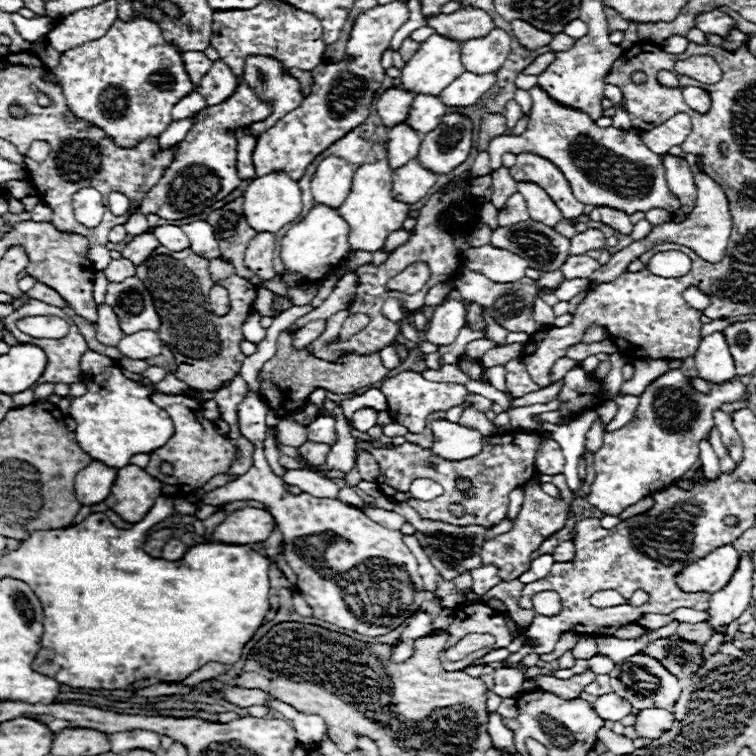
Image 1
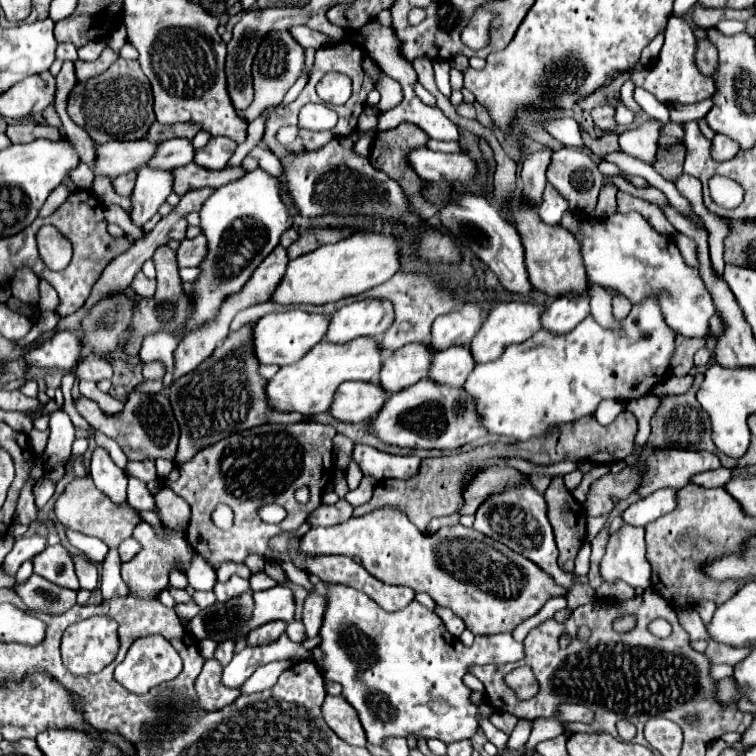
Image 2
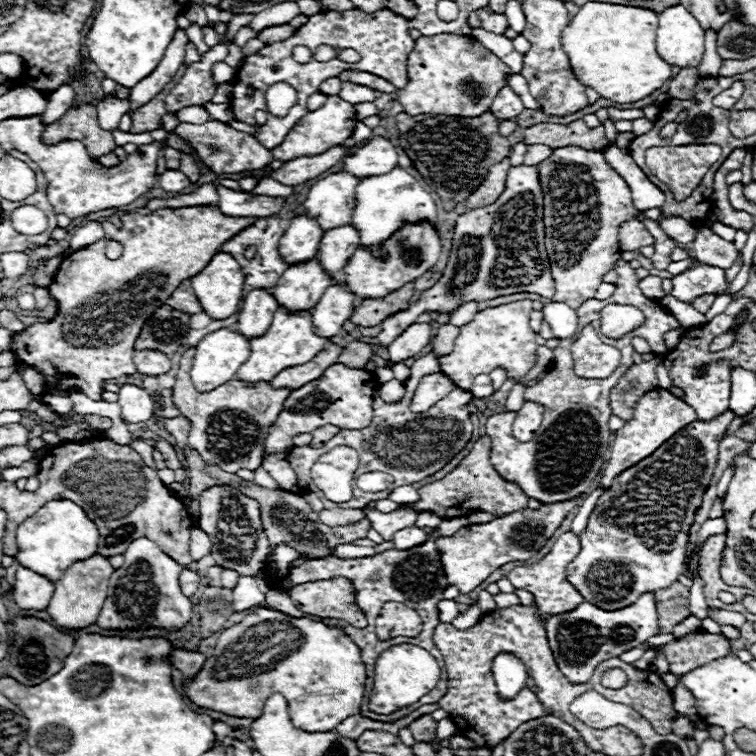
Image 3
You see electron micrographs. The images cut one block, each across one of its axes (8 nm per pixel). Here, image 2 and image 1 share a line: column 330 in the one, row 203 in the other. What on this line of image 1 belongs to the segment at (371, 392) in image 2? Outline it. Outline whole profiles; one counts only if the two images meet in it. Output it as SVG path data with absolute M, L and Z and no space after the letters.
M410 160L392 174L392 196L398 202L414 204L428 194L434 182L436 182L436 174L424 170L416 160Z

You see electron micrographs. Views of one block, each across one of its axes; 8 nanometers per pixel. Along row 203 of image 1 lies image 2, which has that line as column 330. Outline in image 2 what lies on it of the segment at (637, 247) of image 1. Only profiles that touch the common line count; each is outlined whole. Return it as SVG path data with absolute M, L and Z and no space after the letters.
M326 696L322 704L322 716L326 724L348 744L366 746L364 728L356 716L356 710L342 696Z

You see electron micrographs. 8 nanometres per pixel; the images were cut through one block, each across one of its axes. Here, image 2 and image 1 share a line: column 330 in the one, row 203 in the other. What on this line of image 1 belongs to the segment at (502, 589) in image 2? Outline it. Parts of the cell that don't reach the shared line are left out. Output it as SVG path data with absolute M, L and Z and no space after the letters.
M518 182L518 192L524 196L526 206L528 206L528 214L534 222L542 222L552 228L562 220L558 206L544 192L544 188L536 186L534 182Z

